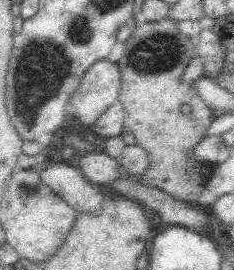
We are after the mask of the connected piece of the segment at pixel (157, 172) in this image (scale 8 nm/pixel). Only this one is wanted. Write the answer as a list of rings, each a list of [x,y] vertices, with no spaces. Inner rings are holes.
[[[169,18],[152,22],[141,21],[125,44],[118,62],[122,76],[119,101],[125,110],[123,127],[134,134],[136,143],[146,150],[149,159],[138,180],[158,187],[179,200],[197,204],[210,171],[218,167],[217,163],[198,163],[186,159],[187,153],[201,141],[201,136],[212,123],[212,111],[196,92],[196,84],[180,82],[180,76],[190,59],[197,54],[198,46],[180,33],[177,25]],[[184,105],[190,105],[192,113],[184,114]],[[195,165],[202,165],[207,172],[202,177],[189,178],[184,175],[184,168]]]

